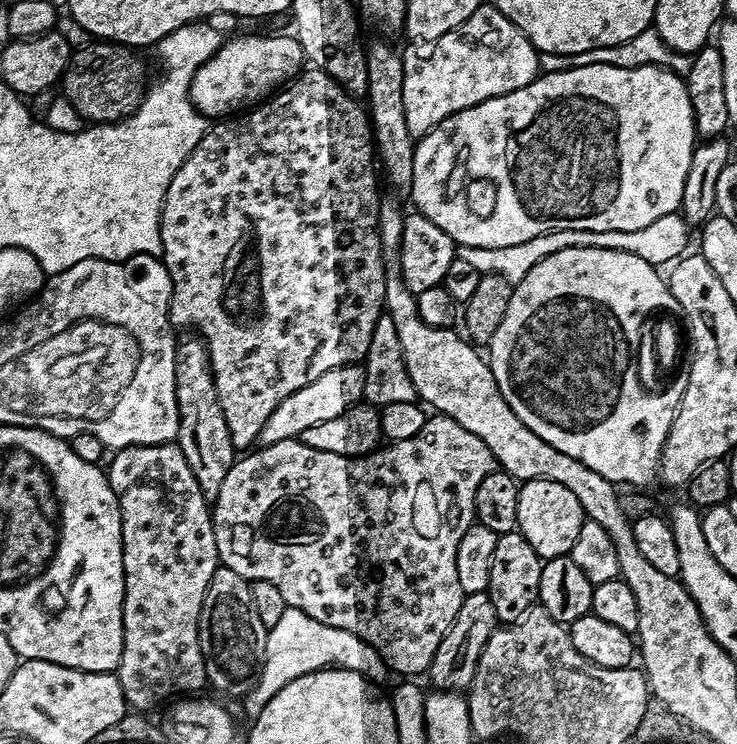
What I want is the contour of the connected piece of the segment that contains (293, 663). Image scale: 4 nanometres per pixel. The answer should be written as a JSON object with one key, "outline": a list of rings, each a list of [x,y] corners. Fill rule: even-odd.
{"outline":[[[288,607],[274,627],[267,629],[260,677],[256,679],[256,685],[242,697],[247,719],[256,720],[258,714],[262,714],[266,702],[270,702],[270,698],[274,698],[274,694],[278,694],[282,686],[294,682],[294,678],[302,674],[310,674],[323,668],[345,668],[373,682],[381,682],[380,680],[390,676],[390,669],[378,650],[362,642],[358,634],[350,634],[350,630],[338,630],[338,626],[326,626],[326,622],[318,622],[318,618],[302,614],[302,610]]]}

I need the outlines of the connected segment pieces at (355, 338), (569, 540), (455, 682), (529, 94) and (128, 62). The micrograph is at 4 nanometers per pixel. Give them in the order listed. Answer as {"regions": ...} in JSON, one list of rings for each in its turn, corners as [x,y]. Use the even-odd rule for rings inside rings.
{"regions":[[[[314,67],[301,71],[299,76],[285,83],[275,94],[249,107],[243,114],[217,119],[204,133],[198,146],[194,146],[190,158],[186,158],[174,178],[170,178],[170,186],[166,190],[160,211],[162,259],[172,283],[168,317],[173,329],[195,330],[208,345],[218,402],[222,406],[232,445],[236,449],[251,449],[259,441],[262,426],[266,426],[266,418],[274,414],[282,398],[290,398],[294,390],[314,382],[314,378],[326,374],[326,370],[334,370],[334,366],[363,361],[368,352],[370,338],[374,338],[374,326],[385,311],[386,261],[378,230],[378,210],[382,196],[381,193],[376,193],[376,180],[378,184],[367,111],[357,97],[345,92],[334,78]]],[[[525,480],[520,484],[516,526],[526,542],[530,542],[530,546],[534,546],[536,553],[544,560],[569,555],[574,538],[578,538],[578,530],[582,530],[585,519],[582,502],[578,502],[578,498],[574,498],[573,492],[566,490],[562,482]]],[[[479,592],[478,594],[465,596],[462,606],[458,610],[458,618],[454,618],[454,622],[450,626],[446,638],[442,638],[442,642],[438,646],[438,650],[434,654],[434,658],[428,667],[426,676],[427,679],[432,679],[431,687],[436,690],[447,690],[458,693],[463,693],[468,689],[474,678],[474,670],[478,666],[478,658],[482,654],[482,650],[486,646],[490,634],[495,632],[497,627],[498,621],[494,614],[494,606],[490,602],[487,592]]],[[[594,64],[561,72],[545,72],[537,76],[534,82],[522,86],[522,90],[495,96],[486,102],[478,102],[478,106],[458,110],[458,114],[450,114],[442,122],[435,124],[427,134],[419,137],[415,141],[414,182],[410,200],[411,203],[416,203],[413,204],[415,211],[430,218],[434,226],[446,230],[446,234],[450,234],[457,246],[518,246],[518,242],[527,242],[530,238],[538,238],[538,234],[558,230],[642,230],[643,227],[658,221],[658,218],[679,213],[682,186],[686,186],[690,158],[697,143],[696,119],[690,106],[688,85],[685,77],[669,68],[652,64],[638,66],[636,69],[622,69],[620,66]]],[[[88,42],[77,47],[68,60],[68,68],[62,77],[63,99],[68,100],[70,106],[74,106],[74,110],[78,110],[78,114],[92,124],[112,124],[115,120],[124,119],[140,104],[150,80],[148,68],[140,55],[139,51],[111,42]]]]}

